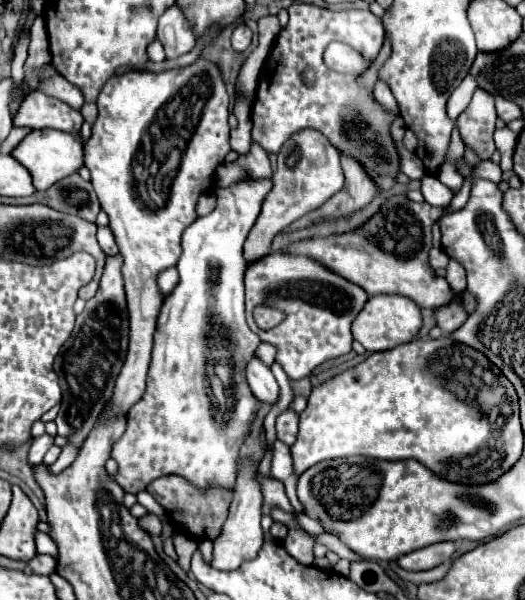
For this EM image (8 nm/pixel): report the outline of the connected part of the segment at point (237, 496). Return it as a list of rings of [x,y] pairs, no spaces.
[[[251,457],[241,459],[241,469],[237,475],[237,483],[233,489],[233,501],[229,507],[229,517],[223,525],[221,537],[215,539],[213,543],[213,567],[219,571],[235,571],[245,559],[253,559],[255,553],[263,545],[263,531],[261,531],[261,503],[263,503],[263,493],[261,485],[257,481],[257,465]]]

